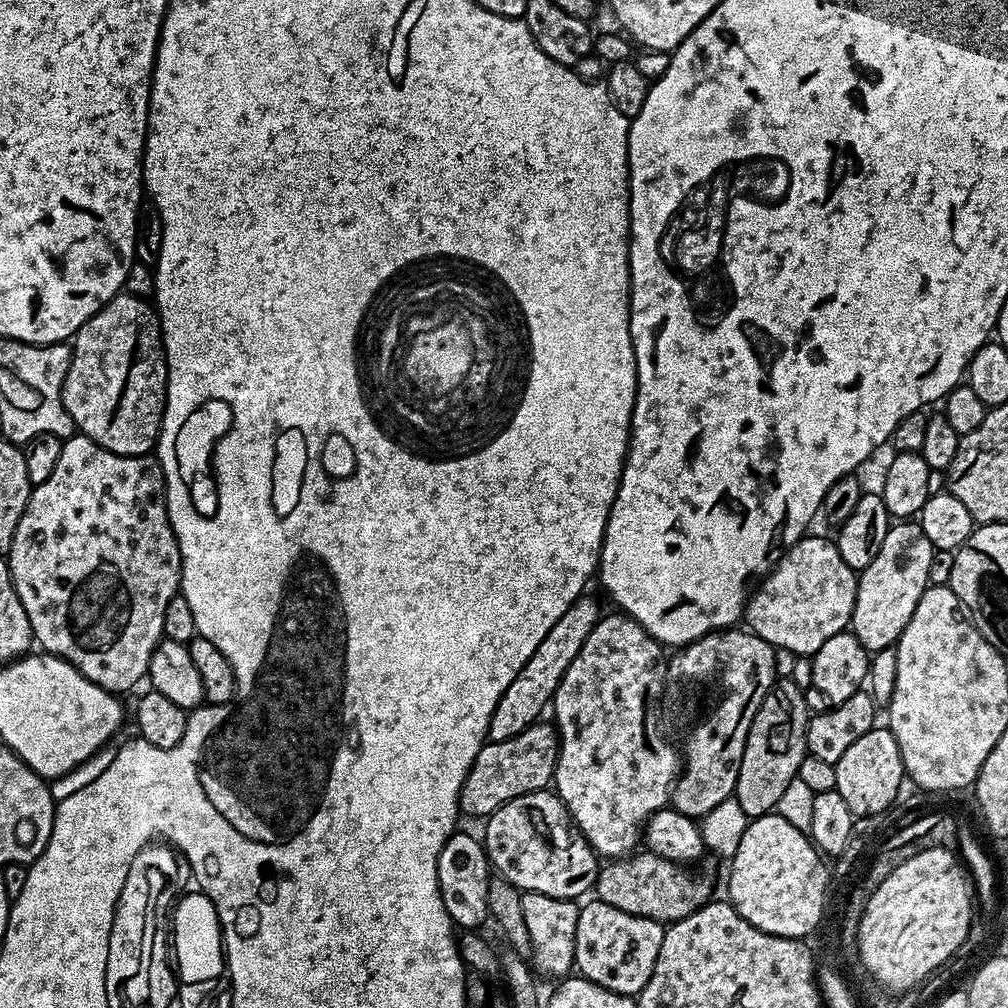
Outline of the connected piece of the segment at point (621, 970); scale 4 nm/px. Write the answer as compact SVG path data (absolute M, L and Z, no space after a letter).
M595 898L589 900L578 914L578 930L574 938L575 971L614 994L635 998L646 982L650 982L650 974L654 974L654 962L658 962L658 950L662 950L665 925L659 920L626 914L626 910L614 910L614 906Z

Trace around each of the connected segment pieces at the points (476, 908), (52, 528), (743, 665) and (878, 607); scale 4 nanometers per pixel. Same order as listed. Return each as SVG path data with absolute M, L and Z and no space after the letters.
M463 830L453 832L446 846L442 846L442 854L438 854L438 886L442 894L442 902L457 929L476 930L483 920L489 919L489 879L490 865L483 843Z
M73 434L67 437L62 446L62 455L58 457L58 466L54 466L54 474L50 474L46 482L33 487L26 502L26 510L22 518L18 518L18 530L14 530L14 542L10 542L6 559L14 590L26 610L26 618L30 618L32 639L37 645L44 647L41 649L47 655L62 657L73 664L83 676L90 678L90 682L117 694L125 694L139 680L143 681L147 677L150 658L164 639L162 622L166 619L166 605L180 591L180 551L168 517L168 503L164 497L164 471L155 455L119 456L98 446L88 436Z
M717 630L709 636L698 638L692 644L683 645L676 657L666 664L666 696L676 703L680 711L680 724L684 727L684 748L682 747L682 771L676 777L672 788L671 807L677 812L693 818L701 818L714 810L720 802L734 796L738 782L738 766L742 762L742 750L750 722L762 706L762 698L777 679L775 652L772 645L755 636L750 630Z
M896 522L889 527L878 554L874 554L874 562L859 573L850 631L869 654L893 647L902 630L906 630L918 598L930 587L927 571L933 551L930 538L922 534L919 523Z

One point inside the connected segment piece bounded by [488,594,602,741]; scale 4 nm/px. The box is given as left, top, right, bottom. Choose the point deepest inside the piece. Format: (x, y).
(530, 691)

